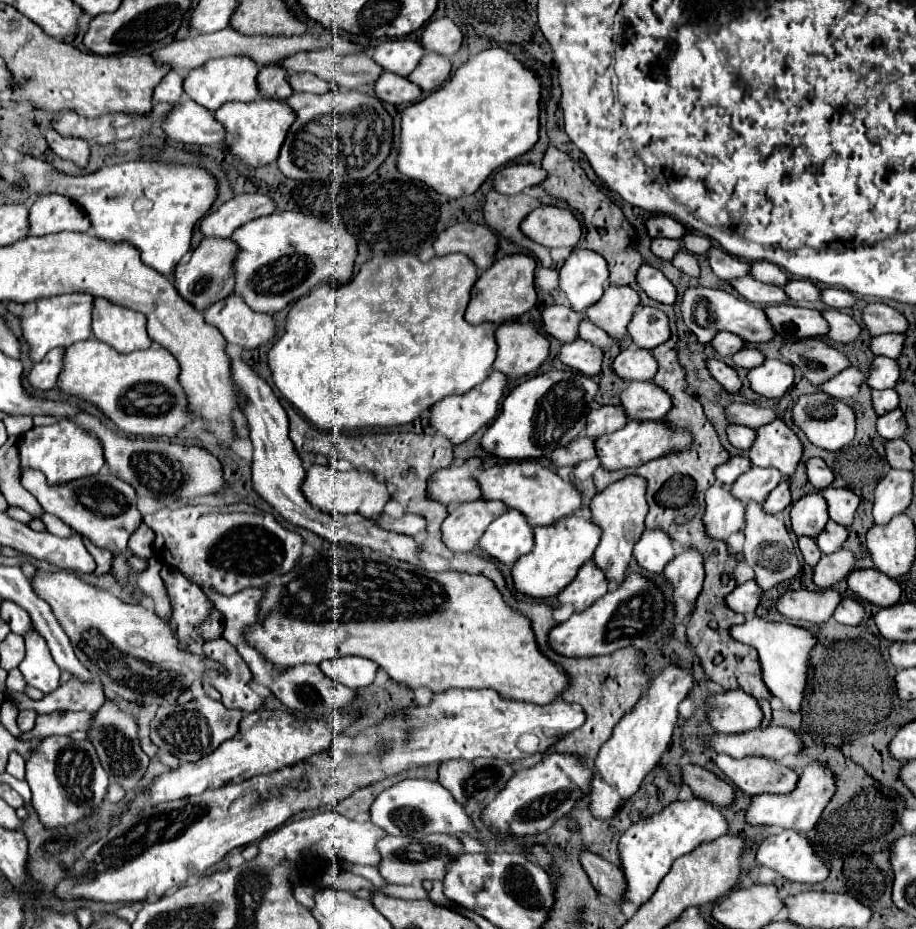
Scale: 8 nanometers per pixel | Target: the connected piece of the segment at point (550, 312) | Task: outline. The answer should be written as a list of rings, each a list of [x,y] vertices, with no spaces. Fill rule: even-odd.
[[[551,305],[543,311],[543,333],[557,337],[563,343],[577,339],[577,325],[583,321],[583,313],[573,313],[567,305]]]

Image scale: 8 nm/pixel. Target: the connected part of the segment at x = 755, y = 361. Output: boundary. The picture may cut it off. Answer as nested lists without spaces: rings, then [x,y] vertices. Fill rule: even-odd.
[[[745,347],[745,349],[741,349],[739,353],[733,355],[733,361],[735,361],[737,365],[741,365],[741,367],[753,369],[753,367],[757,367],[757,365],[763,365],[765,355],[763,355],[759,349],[755,349],[755,347]]]

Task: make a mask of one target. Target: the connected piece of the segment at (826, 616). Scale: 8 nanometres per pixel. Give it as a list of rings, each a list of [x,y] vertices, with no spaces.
[[[797,589],[787,591],[779,597],[777,609],[793,619],[793,621],[809,621],[809,623],[823,623],[829,621],[841,603],[843,595],[835,589]]]

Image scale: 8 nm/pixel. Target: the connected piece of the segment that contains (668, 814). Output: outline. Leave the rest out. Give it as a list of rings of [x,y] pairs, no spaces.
[[[697,797],[691,801],[673,801],[661,813],[631,825],[619,839],[621,867],[627,877],[627,893],[623,899],[637,905],[649,901],[677,857],[691,853],[699,843],[711,841],[721,833],[727,833],[727,819],[713,803]]]

